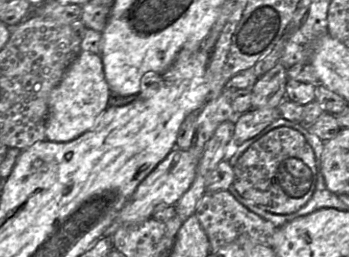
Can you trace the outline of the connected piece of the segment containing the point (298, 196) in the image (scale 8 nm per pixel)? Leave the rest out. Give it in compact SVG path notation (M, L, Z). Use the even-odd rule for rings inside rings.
M281 126L262 136L241 155L234 166L232 186L244 199L263 210L287 215L309 201L316 181L317 167L312 147L300 132Z

